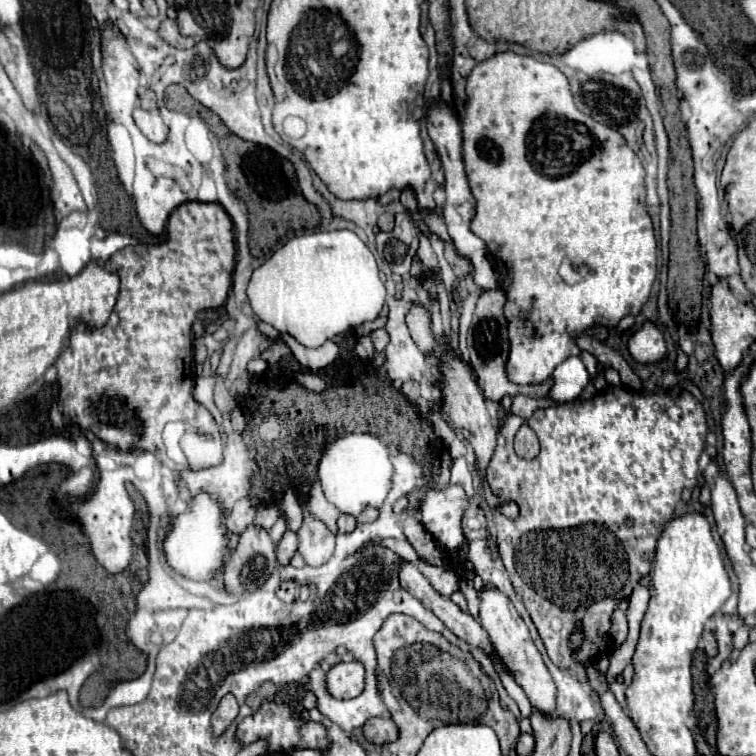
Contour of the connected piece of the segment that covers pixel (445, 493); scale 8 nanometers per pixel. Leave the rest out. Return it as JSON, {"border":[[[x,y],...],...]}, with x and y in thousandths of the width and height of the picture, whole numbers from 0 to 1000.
{"border":[[[610,643],[567,648],[557,669],[560,696],[594,733],[604,733],[618,722],[610,701],[610,683],[618,669],[620,661]]]}

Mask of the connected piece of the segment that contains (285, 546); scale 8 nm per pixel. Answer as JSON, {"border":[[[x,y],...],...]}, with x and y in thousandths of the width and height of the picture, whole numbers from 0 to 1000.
{"border":[[[380,701],[372,712],[372,717],[366,720],[366,746],[380,749],[385,743],[385,738],[390,735],[390,728],[393,728],[393,709],[385,701]]]}

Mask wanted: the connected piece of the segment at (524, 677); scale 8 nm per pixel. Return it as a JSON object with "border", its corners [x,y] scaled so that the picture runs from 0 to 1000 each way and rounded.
{"border":[[[639,775],[634,783],[634,823],[647,836],[649,849],[655,849],[657,865],[665,870],[665,876],[671,876],[671,881],[676,881],[676,886],[681,886],[679,897],[700,921],[702,934],[718,939],[721,944],[729,944],[734,937],[734,918],[737,918],[729,892],[726,892],[724,881],[718,878],[713,860],[702,849],[700,833],[697,833],[692,817],[687,815],[687,810],[681,807],[679,796],[655,775]]]}

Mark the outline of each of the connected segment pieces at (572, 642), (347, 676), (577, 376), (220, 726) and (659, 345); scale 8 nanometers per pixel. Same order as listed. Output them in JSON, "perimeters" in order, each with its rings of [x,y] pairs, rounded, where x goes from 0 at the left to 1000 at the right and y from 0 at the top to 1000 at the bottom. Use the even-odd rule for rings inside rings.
{"perimeters":[[[[763,823],[763,825],[761,825],[758,839],[753,841],[753,857],[755,857],[755,862],[763,862],[763,860],[769,857],[771,847],[774,847],[774,839],[771,839],[771,833],[769,833],[769,825]]],[[[448,876],[430,892],[433,913],[440,923],[470,923],[480,915],[480,878]]],[[[755,471],[742,479],[731,492],[734,508],[726,519],[726,526],[734,532],[755,532],[761,529],[771,513],[779,508],[779,495],[766,471]]],[[[298,918],[287,934],[287,939],[282,942],[282,950],[279,950],[279,958],[282,958],[282,966],[284,971],[292,971],[298,968],[298,963],[306,958],[306,952],[311,952],[316,942],[316,931],[311,926],[308,918]]],[[[853,426],[848,437],[843,437],[832,447],[832,466],[843,479],[858,481],[880,474],[880,450],[877,442],[866,434],[866,429]]]]}

